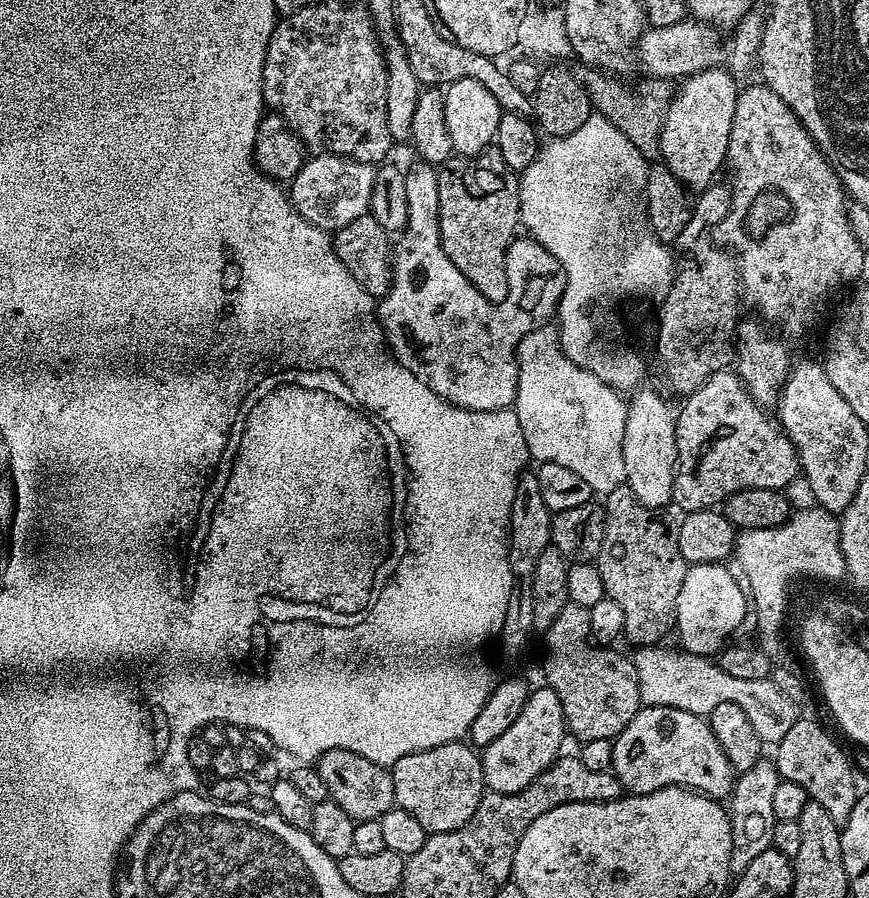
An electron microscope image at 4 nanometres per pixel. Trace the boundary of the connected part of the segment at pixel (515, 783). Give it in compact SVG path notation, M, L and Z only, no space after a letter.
M547 686L533 687L522 706L518 718L510 722L506 731L483 745L480 765L484 771L484 787L493 792L520 792L533 777L549 767L561 755L566 737L566 725L561 703L554 690Z

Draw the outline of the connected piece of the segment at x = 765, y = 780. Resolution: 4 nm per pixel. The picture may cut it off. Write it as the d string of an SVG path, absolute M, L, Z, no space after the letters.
M767 758L757 760L748 770L735 777L732 794L726 800L726 811L732 831L731 871L733 873L744 872L746 866L754 858L758 858L758 854L772 848L772 831L777 822L774 814L774 790L780 779L775 763Z

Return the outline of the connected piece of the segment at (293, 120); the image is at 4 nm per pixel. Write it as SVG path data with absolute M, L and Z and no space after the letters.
M314 2L297 12L289 12L283 18L277 19L276 28L268 43L262 66L262 90L265 105L275 115L282 117L288 123L288 129L296 133L296 137L304 144L305 149L312 154L320 154L327 150L334 156L351 156L361 164L379 165L389 159L388 151L394 148L390 138L390 129L386 126L386 90L388 89L388 69L384 63L384 53L378 47L378 33L372 22L372 13L363 3L360 4L320 4Z

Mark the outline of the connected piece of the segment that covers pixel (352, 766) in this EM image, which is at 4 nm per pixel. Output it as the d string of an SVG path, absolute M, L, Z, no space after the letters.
M342 748L328 749L318 757L314 767L330 799L342 806L342 810L346 810L353 821L375 820L396 804L391 771L383 764L370 762L370 758L362 758L362 754Z

